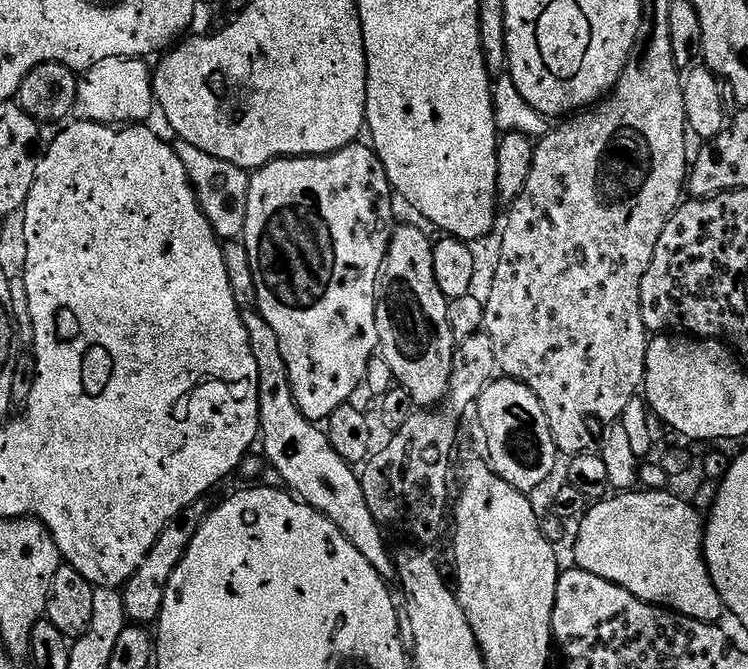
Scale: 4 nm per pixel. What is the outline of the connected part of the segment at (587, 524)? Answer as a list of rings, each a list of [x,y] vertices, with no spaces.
[[[628,490],[616,494],[613,500],[604,498],[593,503],[596,505],[585,514],[576,532],[575,567],[622,586],[647,604],[667,608],[698,622],[716,624],[719,616],[725,615],[726,609],[704,561],[705,517],[680,496],[671,496],[668,492],[640,491]]]

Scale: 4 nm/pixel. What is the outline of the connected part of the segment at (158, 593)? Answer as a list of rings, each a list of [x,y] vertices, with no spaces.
[[[201,498],[190,505],[189,508],[184,508],[173,520],[169,520],[162,530],[162,534],[158,534],[150,554],[146,554],[142,566],[138,566],[138,570],[134,570],[132,577],[124,583],[122,589],[124,614],[133,625],[152,626],[159,621],[166,586],[170,582],[178,562],[184,557],[184,551],[190,546],[194,534],[200,529],[200,525],[204,523],[204,517],[210,511],[208,502],[207,499]]]

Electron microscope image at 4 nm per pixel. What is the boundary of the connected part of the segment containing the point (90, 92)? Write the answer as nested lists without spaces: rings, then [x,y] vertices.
[[[115,56],[98,62],[79,77],[80,94],[74,113],[77,121],[90,121],[92,124],[126,126],[145,123],[156,103],[153,94],[152,70],[148,62],[140,58]]]

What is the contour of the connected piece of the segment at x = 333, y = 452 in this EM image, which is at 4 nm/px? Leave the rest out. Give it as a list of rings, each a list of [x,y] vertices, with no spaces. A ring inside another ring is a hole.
[[[258,310],[241,311],[240,317],[250,338],[250,350],[254,350],[254,362],[258,362],[260,436],[262,444],[264,440],[263,455],[266,460],[268,455],[267,463],[276,468],[278,474],[282,474],[285,485],[299,499],[334,521],[340,533],[356,547],[362,558],[366,558],[366,562],[370,562],[370,566],[374,566],[374,570],[378,570],[385,582],[395,581],[396,562],[393,553],[388,553],[382,526],[374,514],[370,514],[370,506],[366,506],[366,494],[362,494],[359,475],[353,465],[338,458],[338,450],[329,442],[327,431],[307,420],[302,410],[298,410],[298,402],[294,402],[286,358],[282,358],[282,350],[278,346],[278,334],[274,334],[270,322],[266,322]]]

